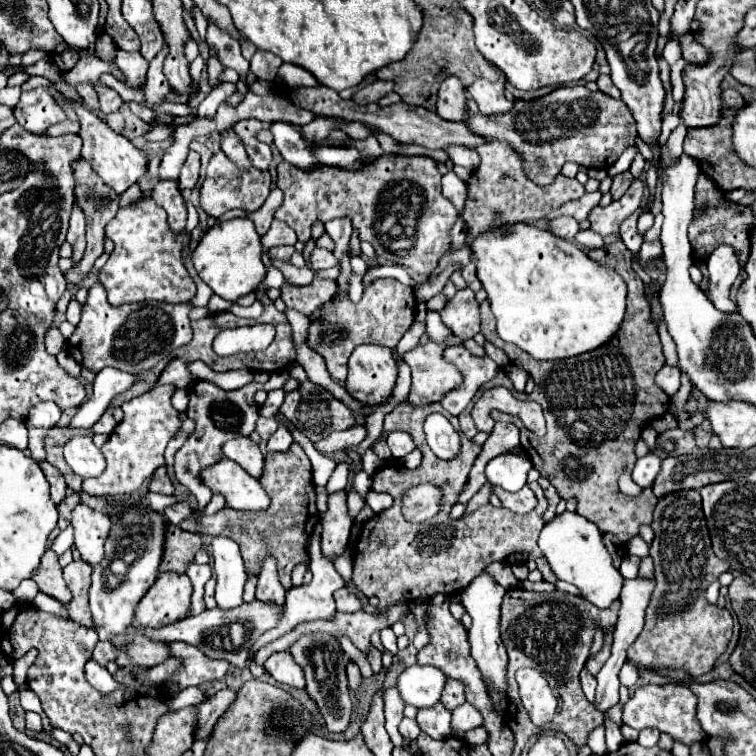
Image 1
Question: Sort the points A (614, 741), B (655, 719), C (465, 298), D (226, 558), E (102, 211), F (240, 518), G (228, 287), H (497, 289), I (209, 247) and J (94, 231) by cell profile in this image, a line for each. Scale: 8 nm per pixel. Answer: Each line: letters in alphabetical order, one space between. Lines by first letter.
A
B
C
D
E J
F
G I
H

